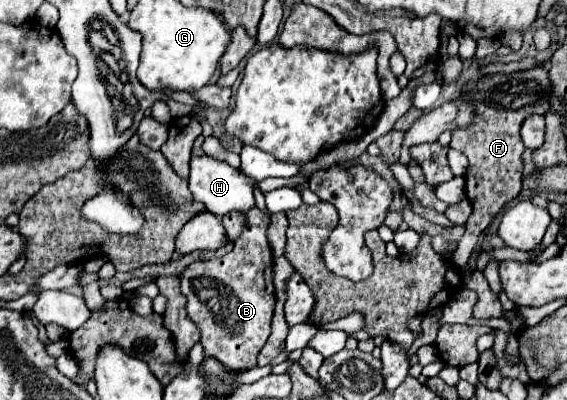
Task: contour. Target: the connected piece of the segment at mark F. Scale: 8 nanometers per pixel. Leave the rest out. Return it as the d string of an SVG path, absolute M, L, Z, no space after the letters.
M535 66L529 70L519 70L511 74L491 74L481 80L471 80L463 86L457 98L471 98L475 104L475 120L465 126L453 130L451 148L463 152L469 158L467 172L467 198L473 204L473 214L469 216L465 228L467 232L459 240L458 247L452 254L454 265L465 266L477 244L479 234L491 224L493 216L503 208L505 202L511 202L521 192L523 180L523 160L521 160L521 124L531 114L547 114L551 80L543 66Z

